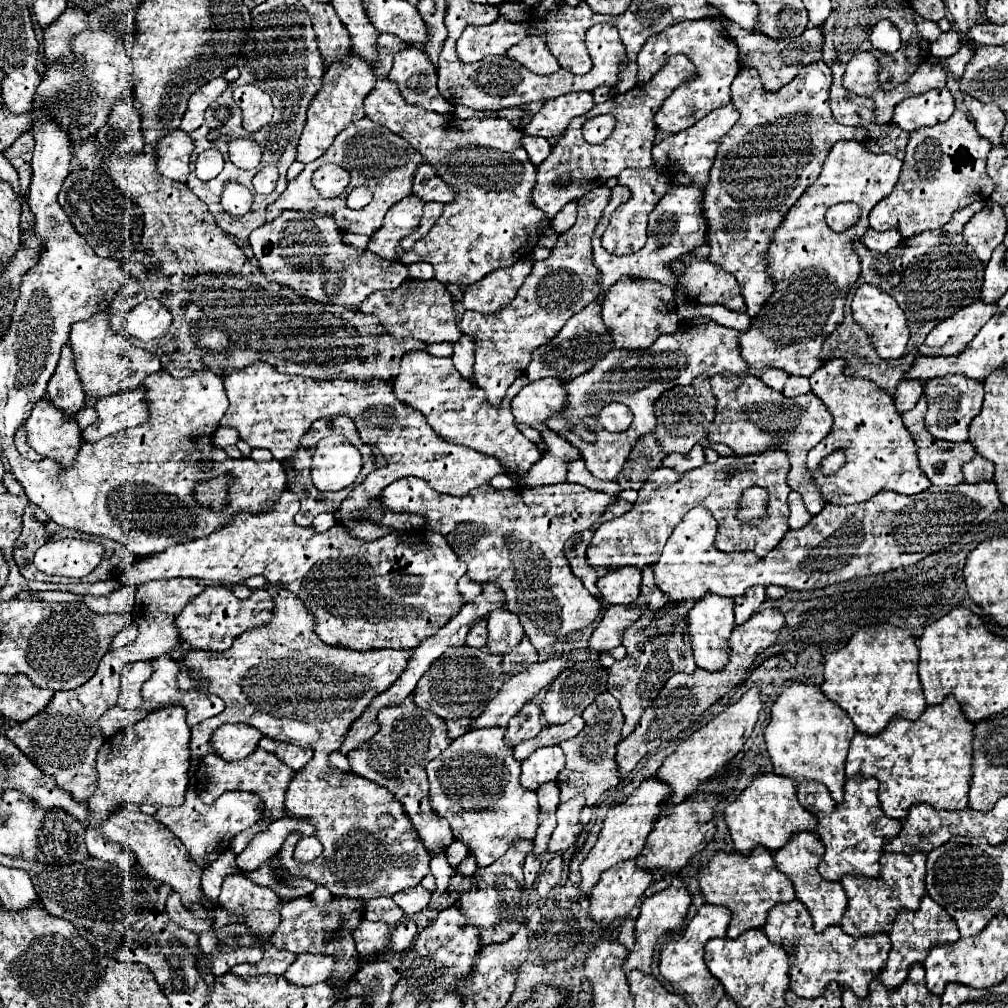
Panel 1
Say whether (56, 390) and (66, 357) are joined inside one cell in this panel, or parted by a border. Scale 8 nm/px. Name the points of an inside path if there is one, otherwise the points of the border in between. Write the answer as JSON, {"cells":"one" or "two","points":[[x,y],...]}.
{"cells":"one","points":[[53,389]]}

